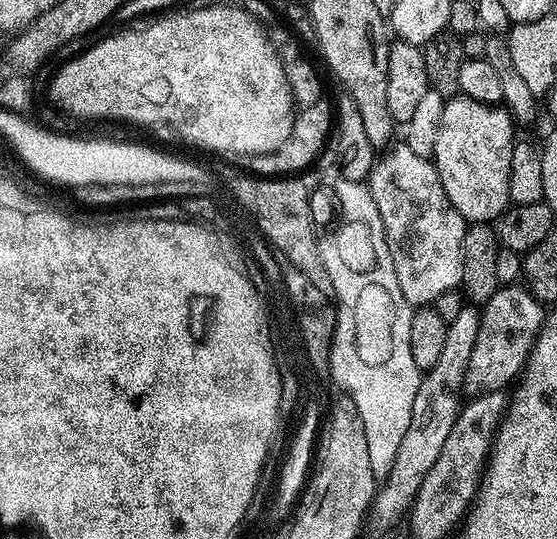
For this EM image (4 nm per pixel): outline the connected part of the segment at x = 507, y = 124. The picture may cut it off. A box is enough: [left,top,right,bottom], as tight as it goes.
[432,93,516,224]

